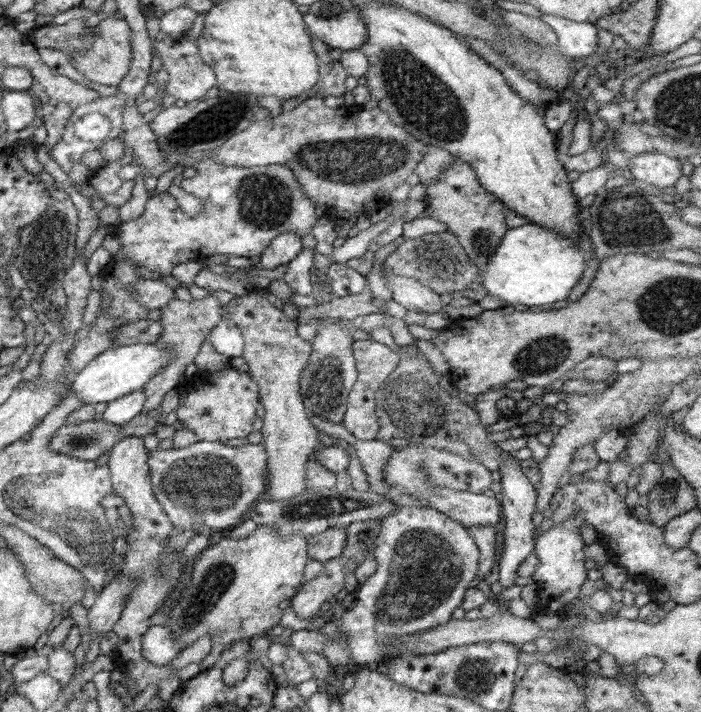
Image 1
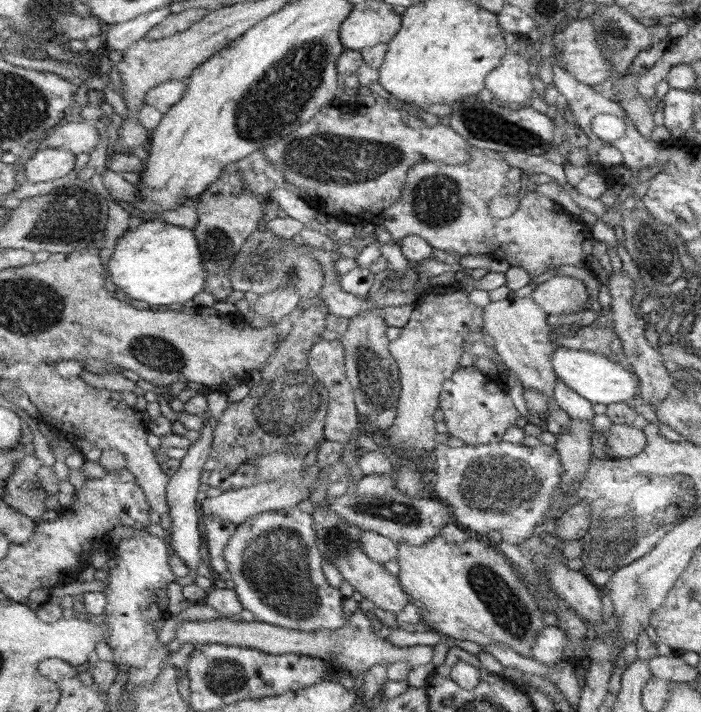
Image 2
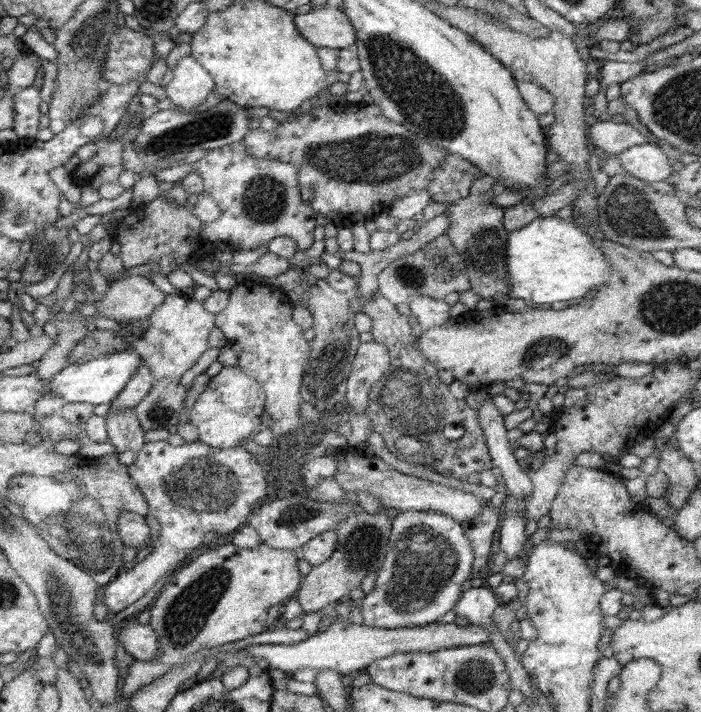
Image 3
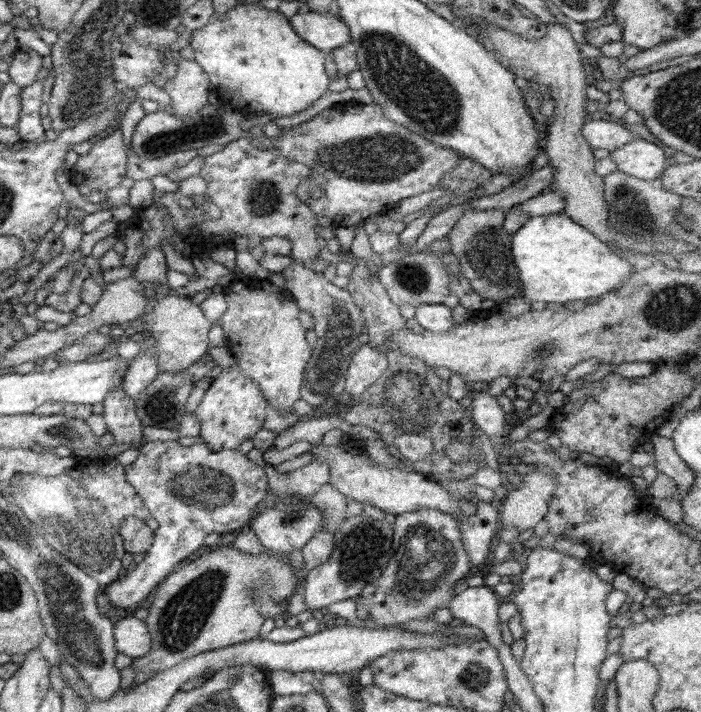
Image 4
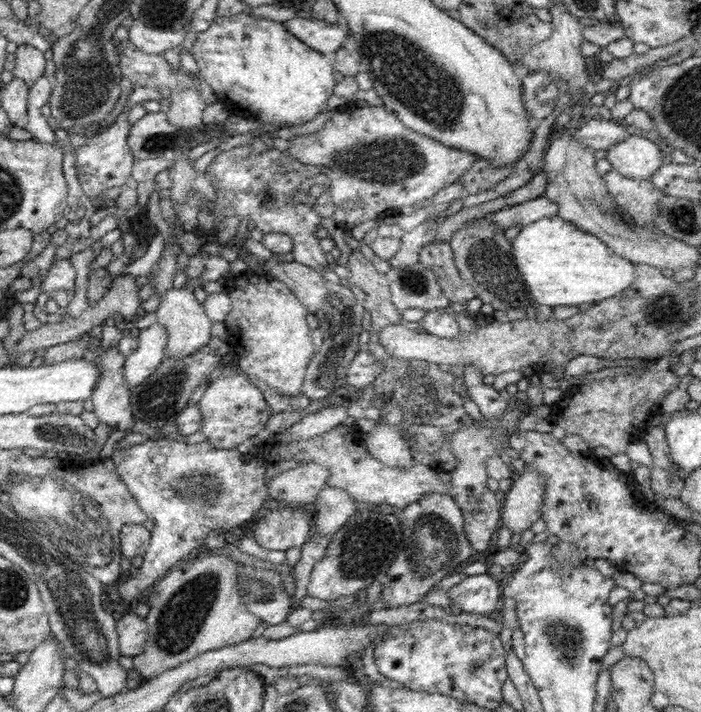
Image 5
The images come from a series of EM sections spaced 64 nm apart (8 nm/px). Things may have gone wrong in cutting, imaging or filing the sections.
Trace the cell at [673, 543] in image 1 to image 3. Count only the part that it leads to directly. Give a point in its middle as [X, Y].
[696, 518]

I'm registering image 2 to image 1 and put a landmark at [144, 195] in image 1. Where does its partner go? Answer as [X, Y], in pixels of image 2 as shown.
[556, 195]

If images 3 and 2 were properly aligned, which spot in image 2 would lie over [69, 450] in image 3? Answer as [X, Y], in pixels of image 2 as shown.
[631, 450]

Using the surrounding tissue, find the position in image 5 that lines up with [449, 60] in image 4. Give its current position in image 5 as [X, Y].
[458, 59]

